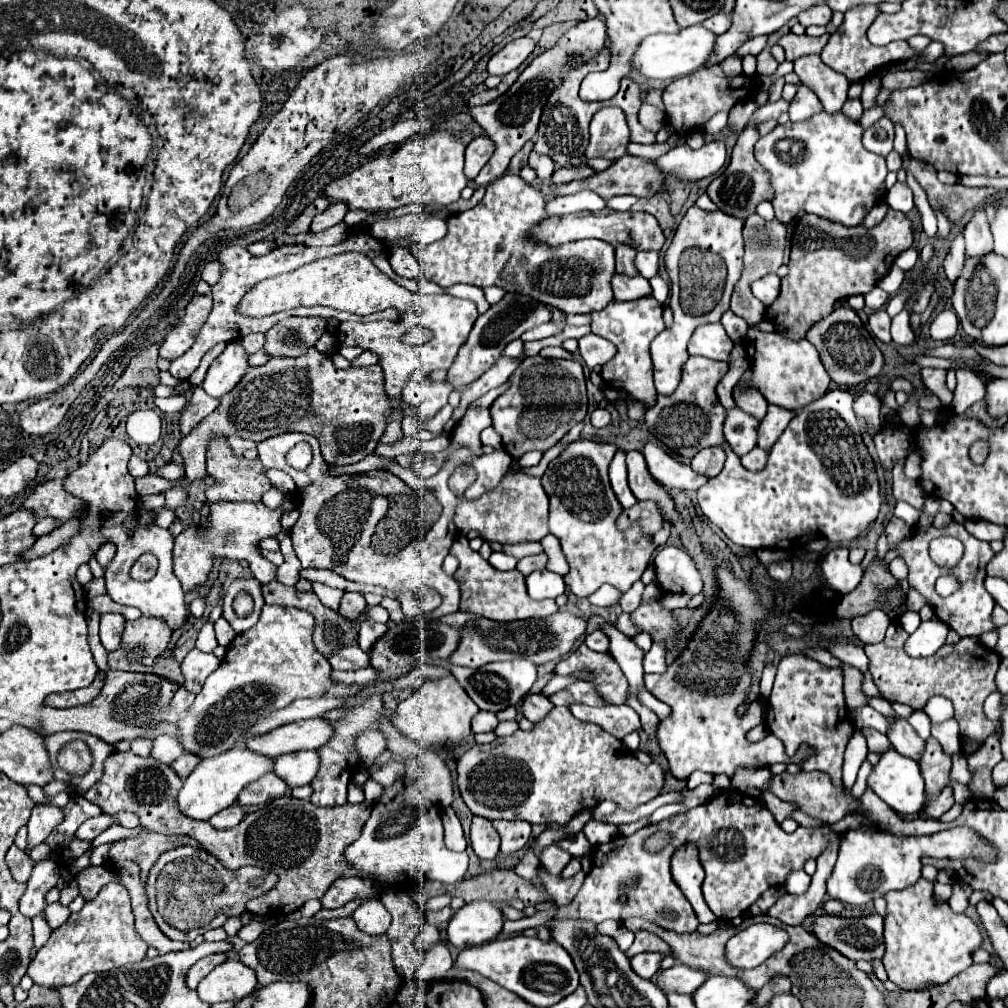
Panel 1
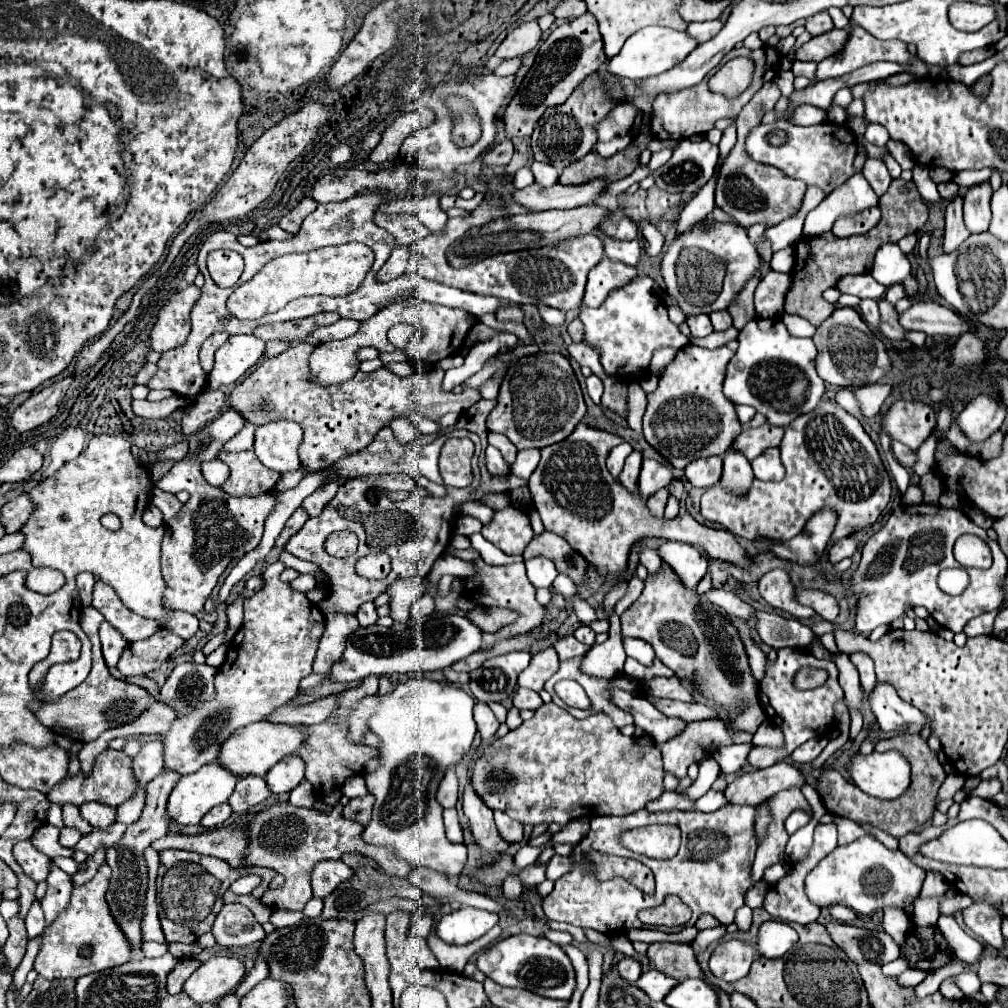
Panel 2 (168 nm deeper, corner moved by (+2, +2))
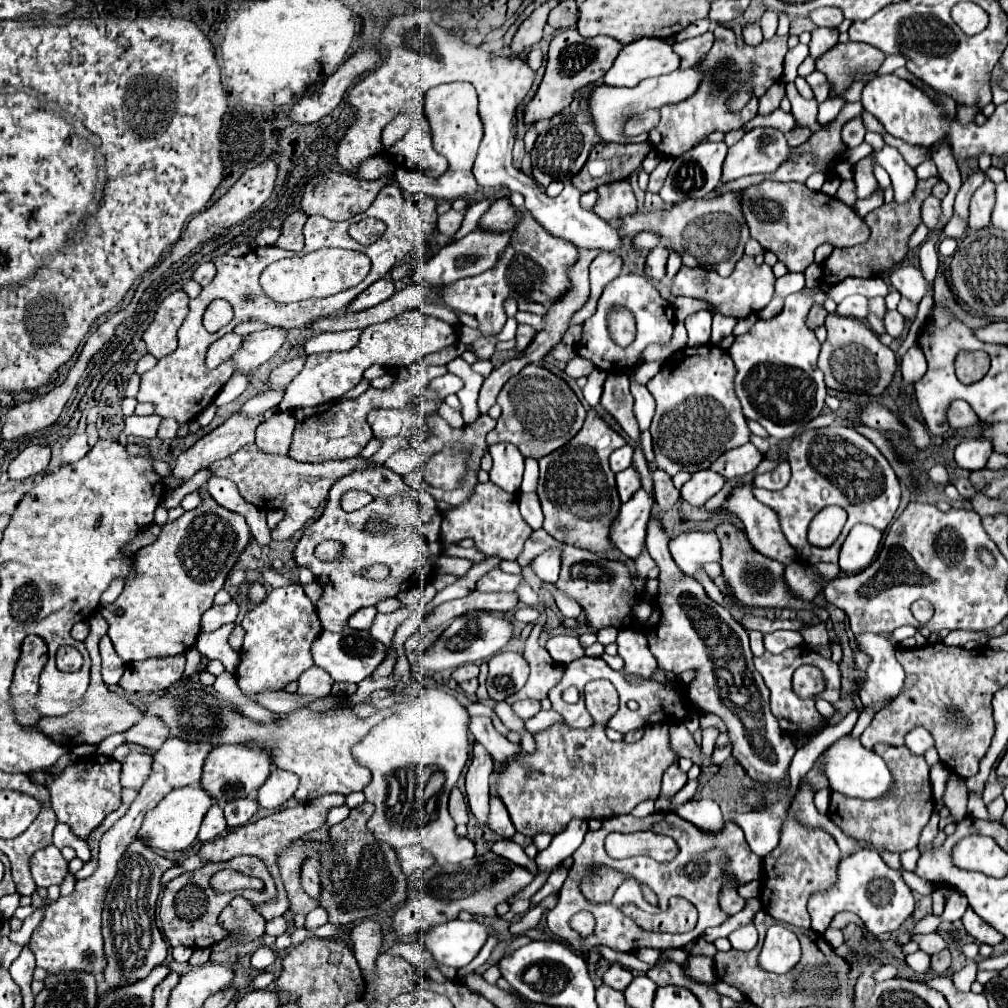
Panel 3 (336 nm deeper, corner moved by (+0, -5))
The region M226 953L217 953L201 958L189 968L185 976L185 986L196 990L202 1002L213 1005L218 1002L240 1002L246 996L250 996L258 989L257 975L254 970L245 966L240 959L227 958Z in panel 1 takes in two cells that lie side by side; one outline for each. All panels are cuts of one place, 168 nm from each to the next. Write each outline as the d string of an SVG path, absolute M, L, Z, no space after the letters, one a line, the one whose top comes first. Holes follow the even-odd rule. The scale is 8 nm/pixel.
M217 953L205 956L205 958L201 958L201 960L195 962L186 973L185 986L190 987L191 990L196 990L199 981L205 978L219 964L222 964L224 960L227 960L227 957L226 953Z
M240 959L224 960L199 981L196 992L202 1002L213 1005L218 1002L240 1002L258 989L257 975Z

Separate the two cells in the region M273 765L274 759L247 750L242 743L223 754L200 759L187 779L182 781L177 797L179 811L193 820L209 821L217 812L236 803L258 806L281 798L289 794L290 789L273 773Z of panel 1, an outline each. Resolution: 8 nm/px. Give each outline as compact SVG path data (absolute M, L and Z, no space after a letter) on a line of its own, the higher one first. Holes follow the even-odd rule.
M242 743L223 754L200 759L191 774L187 775L187 779L182 781L177 797L179 811L193 820L209 821L217 812L236 804L237 797L245 786L272 772L273 765L274 759L247 750Z
M272 771L245 786L237 797L237 803L241 806L264 805L289 794L289 791L285 782L282 782L281 778L278 778Z

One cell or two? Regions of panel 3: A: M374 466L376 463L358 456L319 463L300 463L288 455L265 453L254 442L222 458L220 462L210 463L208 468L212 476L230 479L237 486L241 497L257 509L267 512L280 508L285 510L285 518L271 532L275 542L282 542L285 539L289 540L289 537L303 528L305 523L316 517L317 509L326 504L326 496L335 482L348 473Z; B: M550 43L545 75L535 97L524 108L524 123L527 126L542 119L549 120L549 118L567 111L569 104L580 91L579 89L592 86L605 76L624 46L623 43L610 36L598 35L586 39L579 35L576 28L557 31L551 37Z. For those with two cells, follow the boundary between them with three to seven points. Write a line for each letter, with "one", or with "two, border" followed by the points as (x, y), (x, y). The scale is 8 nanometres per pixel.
A: one
B: one

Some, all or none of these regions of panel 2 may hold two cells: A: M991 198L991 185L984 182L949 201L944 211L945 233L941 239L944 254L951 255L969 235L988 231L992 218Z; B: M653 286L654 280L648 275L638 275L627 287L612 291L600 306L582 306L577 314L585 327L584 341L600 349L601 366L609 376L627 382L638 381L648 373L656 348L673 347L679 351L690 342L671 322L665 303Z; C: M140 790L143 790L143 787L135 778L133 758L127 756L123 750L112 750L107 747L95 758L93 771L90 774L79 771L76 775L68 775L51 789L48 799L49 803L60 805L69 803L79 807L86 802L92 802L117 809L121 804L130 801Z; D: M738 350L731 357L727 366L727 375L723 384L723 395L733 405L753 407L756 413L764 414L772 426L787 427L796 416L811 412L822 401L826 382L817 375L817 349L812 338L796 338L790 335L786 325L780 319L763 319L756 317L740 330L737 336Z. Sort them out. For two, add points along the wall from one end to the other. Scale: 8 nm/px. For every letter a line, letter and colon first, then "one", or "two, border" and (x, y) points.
A: two, border (963, 194), (961, 206), (963, 223), (970, 234)
B: one
C: one
D: one

